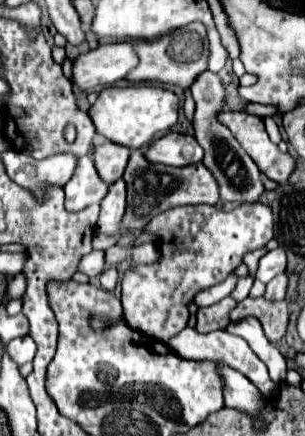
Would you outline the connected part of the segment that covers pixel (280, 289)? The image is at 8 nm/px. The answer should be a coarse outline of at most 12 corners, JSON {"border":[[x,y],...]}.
{"border":[[286,273],[266,285],[264,299],[282,301],[286,295]]}

